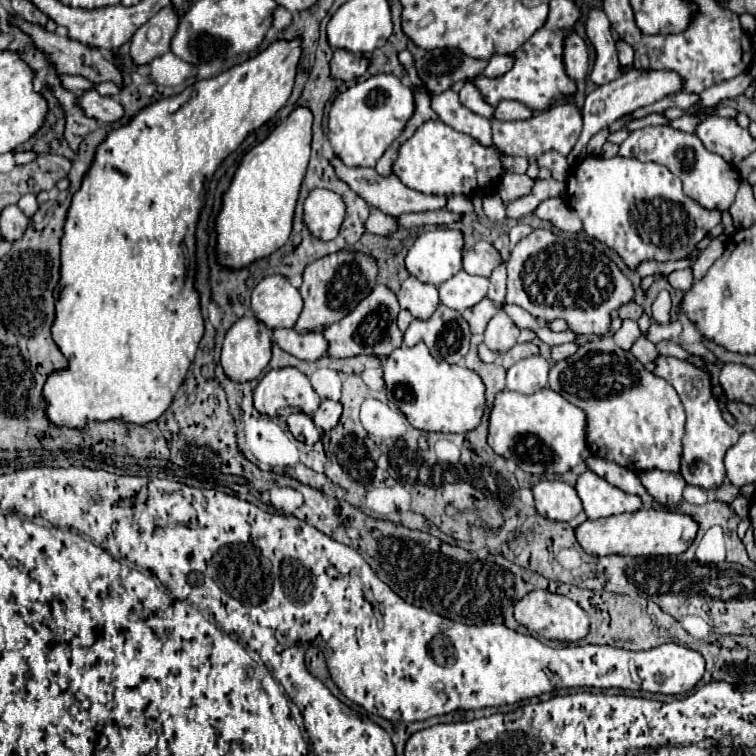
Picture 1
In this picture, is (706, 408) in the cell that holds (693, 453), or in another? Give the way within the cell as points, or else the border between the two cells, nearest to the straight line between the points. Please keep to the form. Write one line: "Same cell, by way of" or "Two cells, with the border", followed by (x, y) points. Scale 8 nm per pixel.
Same cell, by way of (701, 446)

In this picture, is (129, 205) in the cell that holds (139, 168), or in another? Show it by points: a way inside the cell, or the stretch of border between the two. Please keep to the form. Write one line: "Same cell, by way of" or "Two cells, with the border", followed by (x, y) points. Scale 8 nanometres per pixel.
Same cell, by way of (128, 204)

